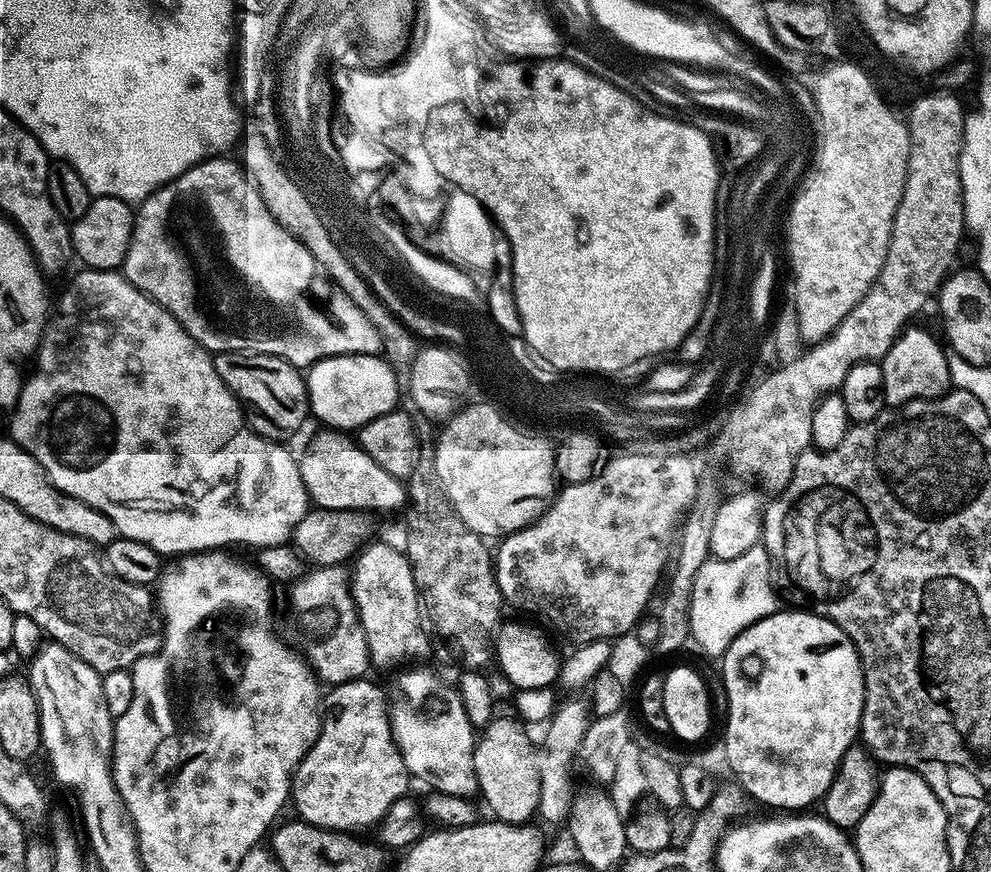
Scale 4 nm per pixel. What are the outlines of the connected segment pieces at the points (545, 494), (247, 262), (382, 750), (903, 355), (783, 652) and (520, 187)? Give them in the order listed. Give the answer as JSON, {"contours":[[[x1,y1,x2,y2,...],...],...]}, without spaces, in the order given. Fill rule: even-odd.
{"contours":[[[474,405,461,408,443,428,444,433,441,431,435,441,438,475,452,508,471,532,485,538,503,538,530,527,548,511,558,495,558,469,557,452,549,450,544,440,526,440,520,432,512,432,512,428,504,424,504,420,496,416,492,408]],[[209,158,201,164,196,164,186,174,170,181,164,187,147,196,139,205,134,216,132,226,132,241,122,265,122,275,140,292,157,300,164,309,172,315,182,327,204,348,213,354,221,352,242,352,245,354,259,354,261,356,277,356,288,360,295,368,307,370,327,356,374,356,381,351,382,341,378,329,373,326,366,314,351,301,350,297,337,295,336,305,332,308,332,316,327,316,320,308,312,305,308,297,308,287,312,279,318,275,316,260,310,250,296,236,283,227,276,220,269,201,262,195,261,189,250,179,249,173,239,163,237,165,229,158]],[[361,678,337,684,329,692,332,693,326,696,326,715,320,726,320,737,292,773,290,800,293,805,296,803,295,815,308,824,331,828,334,832,351,833,356,830,352,828,379,825,394,801,409,791,410,773,404,764,400,747,392,737,390,700,384,697,383,690,371,684,368,678]],[[908,326,890,346,884,359,879,361,882,370,884,403,889,409,901,408,915,400,936,400,953,387,952,371,948,365,949,353,924,328]],[[777,610,773,616,754,622,754,626,742,630,742,634,738,634,734,642,730,642,722,657,724,692,728,695,728,725,724,728,724,756,728,759,733,774,736,775,733,776,735,783,739,784,755,803,757,800,758,803,769,804,772,808,784,808,780,810,804,810,807,809,804,808,807,804,812,804,815,800,816,803,823,801,824,795,828,793,828,787,834,782,846,750,850,750,857,743,864,705,864,667,860,665,860,655,856,652,851,638,833,620,816,615,815,611,807,611]],[[512,58,506,63,500,64,492,72,492,81,485,83,478,93,478,102,473,111,459,116,448,112,438,118,433,119,433,123,427,128,428,152,432,152,432,160,436,160,436,168,444,172,444,176,452,176,456,184,464,184,468,192,476,192,476,199,482,206,490,210,496,219,495,227,508,239,512,247,512,277,514,278,514,294,516,295,516,305,518,314,522,318,522,340,523,343,532,348,533,353,549,368,560,369,565,374,595,374,594,372,614,372,620,374,626,366,640,364,647,356,656,356,659,352,668,352,679,349,680,343,690,334,690,330,698,322,698,318,704,309,704,301,708,299,709,289,713,287,713,269,716,263,716,220,718,207,716,208,716,187,720,184,720,168,716,165,716,152,712,149,713,137,708,136,702,130,690,126,681,120,674,118,662,118,662,114,654,114,642,102,638,102,626,89,620,89,604,80,594,72,587,72,582,66,578,66,575,59,569,58,541,59,539,63,521,62]]]}

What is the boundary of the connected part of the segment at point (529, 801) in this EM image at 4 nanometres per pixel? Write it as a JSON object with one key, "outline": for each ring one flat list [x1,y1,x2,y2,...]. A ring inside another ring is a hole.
{"outline":[[497,715,479,733,472,753,474,754,474,770,476,771,476,787,479,795,484,795,491,815,503,824,526,824,537,815,539,806,539,776,537,758,537,745,532,745,528,732,519,719]]}

